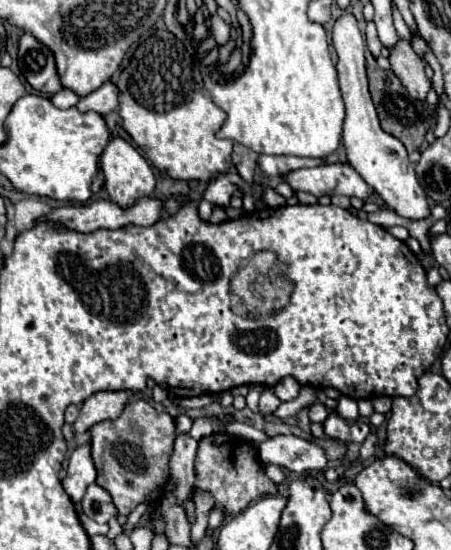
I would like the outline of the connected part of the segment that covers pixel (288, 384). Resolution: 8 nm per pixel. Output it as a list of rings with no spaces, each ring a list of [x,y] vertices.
[[[284,378],[284,380],[278,382],[278,386],[274,386],[272,390],[278,394],[278,398],[280,398],[282,402],[286,402],[286,400],[294,400],[294,398],[298,396],[300,384],[294,382],[294,378]]]

